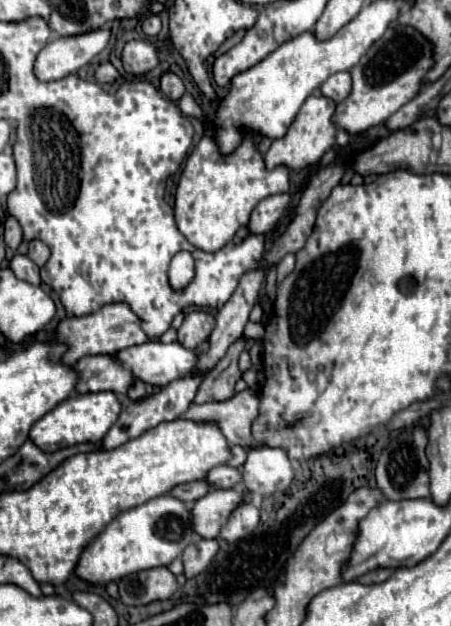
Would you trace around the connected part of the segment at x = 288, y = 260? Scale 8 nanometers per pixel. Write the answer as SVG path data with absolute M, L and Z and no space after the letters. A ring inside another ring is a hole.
M287 254L277 266L277 285L285 279L285 277L293 271L295 267L295 254Z

